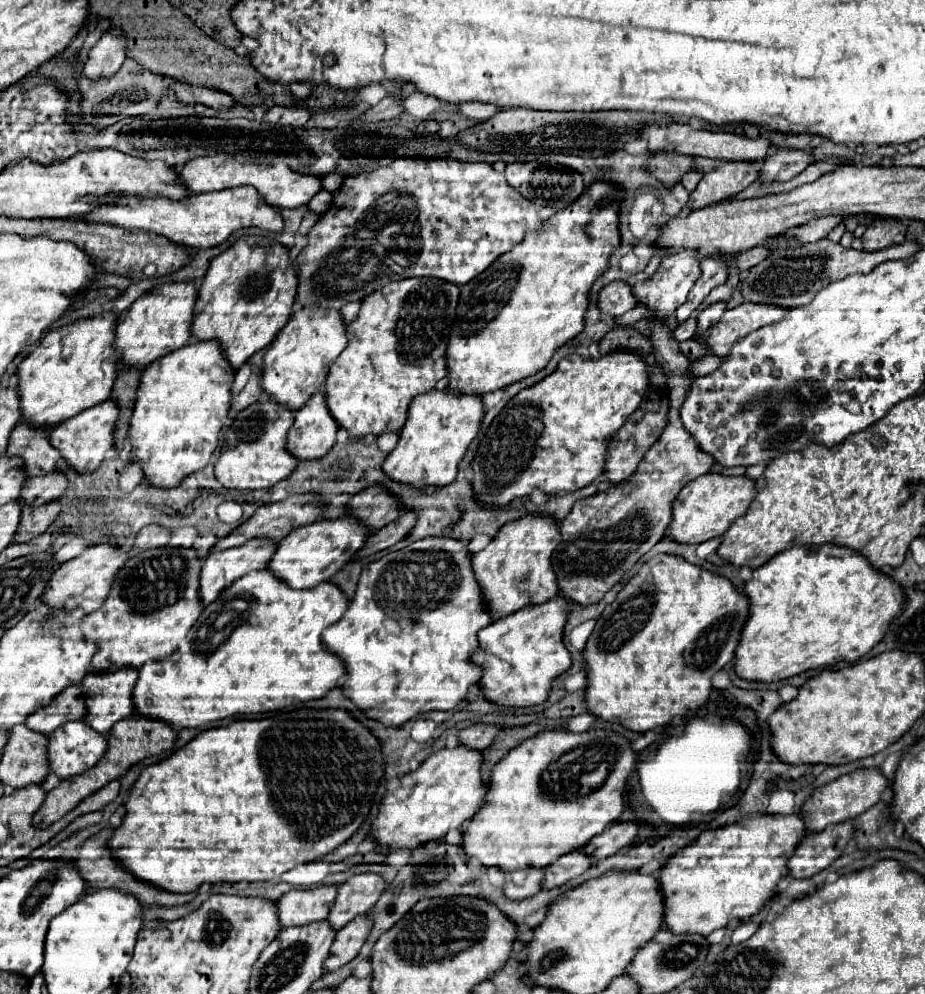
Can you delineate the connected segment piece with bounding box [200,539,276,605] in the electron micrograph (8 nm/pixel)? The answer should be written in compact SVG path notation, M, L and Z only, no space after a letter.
M252 539L240 547L210 553L200 573L200 601L210 605L232 581L244 577L250 571L264 569L274 555L276 543L266 539Z

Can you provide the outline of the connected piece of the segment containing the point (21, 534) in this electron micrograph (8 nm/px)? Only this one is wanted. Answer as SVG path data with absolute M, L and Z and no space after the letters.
M58 501L44 503L40 507L32 507L32 509L24 507L22 517L20 517L20 525L16 529L14 543L28 543L36 535L42 535L52 525L52 521L58 517L58 513L60 513Z

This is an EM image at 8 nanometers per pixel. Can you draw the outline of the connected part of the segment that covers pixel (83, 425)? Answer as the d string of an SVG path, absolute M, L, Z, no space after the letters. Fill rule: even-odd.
M104 401L100 405L94 405L94 407L78 413L76 417L72 417L70 421L56 425L48 433L48 439L50 439L52 447L56 447L60 451L60 455L66 459L70 469L74 469L78 473L90 473L100 467L104 455L112 449L112 443L114 443L112 433L114 433L114 423L116 423L118 411L120 411L118 405L112 401Z

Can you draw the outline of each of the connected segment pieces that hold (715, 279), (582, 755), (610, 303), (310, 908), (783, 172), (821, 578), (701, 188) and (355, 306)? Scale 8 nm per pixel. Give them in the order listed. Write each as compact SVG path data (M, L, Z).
M706 257L706 259L704 259L700 279L698 279L696 285L692 287L692 291L688 293L686 303L676 309L678 323L684 323L684 321L692 315L692 311L696 311L696 307L708 297L708 293L710 293L714 287L722 285L722 283L728 279L728 271L726 271L722 259L724 259L724 257Z
M566 729L562 731L544 731L532 739L522 741L518 747L514 747L504 759L500 759L500 763L494 765L492 773L490 773L490 783L488 783L488 793L486 793L486 801L484 805L476 811L476 815L466 821L460 829L462 829L462 849L466 853L466 857L474 863L474 865L484 865L484 867L498 867L502 871L516 871L516 869L528 869L528 867L546 867L552 861L556 861L558 857L572 853L576 849L582 849L592 837L596 837L596 833L602 833L624 809L626 809L626 795L624 795L624 785L628 781L628 777L632 775L636 765L636 753L630 751L630 743L626 737L622 737L620 733L614 733L612 729L592 729L592 731L584 731L584 733L570 733Z
M624 281L608 283L598 293L598 309L602 315L618 317L636 307L636 299L630 293L630 285Z
M322 885L314 889L292 889L284 893L276 901L280 927L286 929L296 925L310 925L312 921L326 919L336 899L336 889L336 885Z
M776 149L774 155L766 157L762 165L760 181L790 181L798 173L802 173L810 163L814 163L810 149Z
M814 545L814 547L792 547L786 549L784 553L778 553L776 557L772 557L772 561L768 561L766 565L762 565L760 569L752 571L752 579L744 583L744 591L750 603L750 615L748 621L740 633L740 645L736 647L736 659L734 659L734 671L740 679L746 681L762 681L762 683L776 683L776 681L784 681L790 679L802 671L808 669L818 669L818 667L826 667L826 665L834 665L840 661L856 661L860 657L864 657L886 633L888 625L892 619L896 619L896 615L900 615L900 607L904 605L904 593L902 587L888 579L886 575L882 575L880 571L876 571L874 567L870 567L870 563L860 555L854 553L852 549L844 549L844 547L836 547L836 545Z
M742 161L720 163L714 171L706 173L698 183L698 187L690 193L688 209L696 211L712 203L720 203L728 197L738 195L750 183L754 183L758 179L758 171L754 171L754 167L750 167L752 171L748 169L742 171L742 165L744 165Z
M355 301L345 304L340 309L340 313L345 324L351 323L356 318L356 315L358 314L361 305L361 301Z

